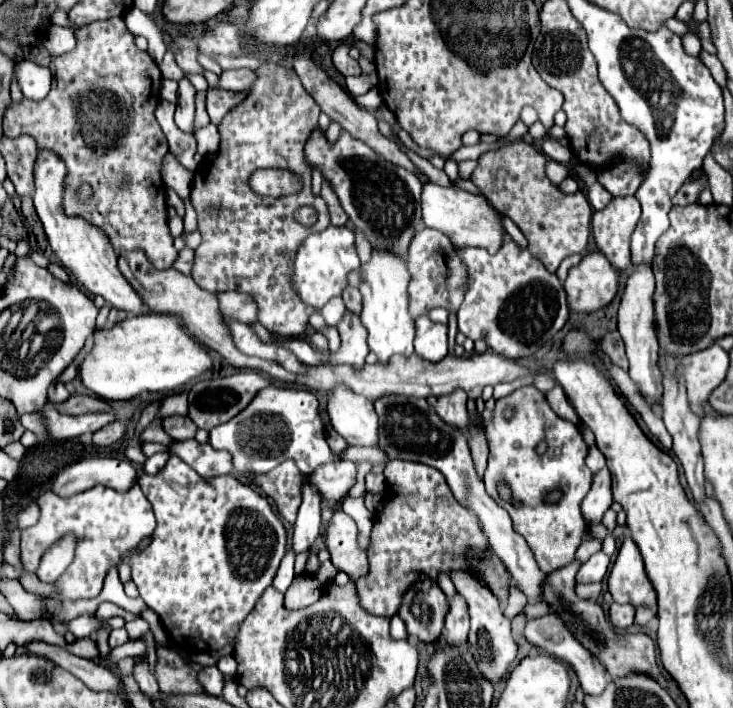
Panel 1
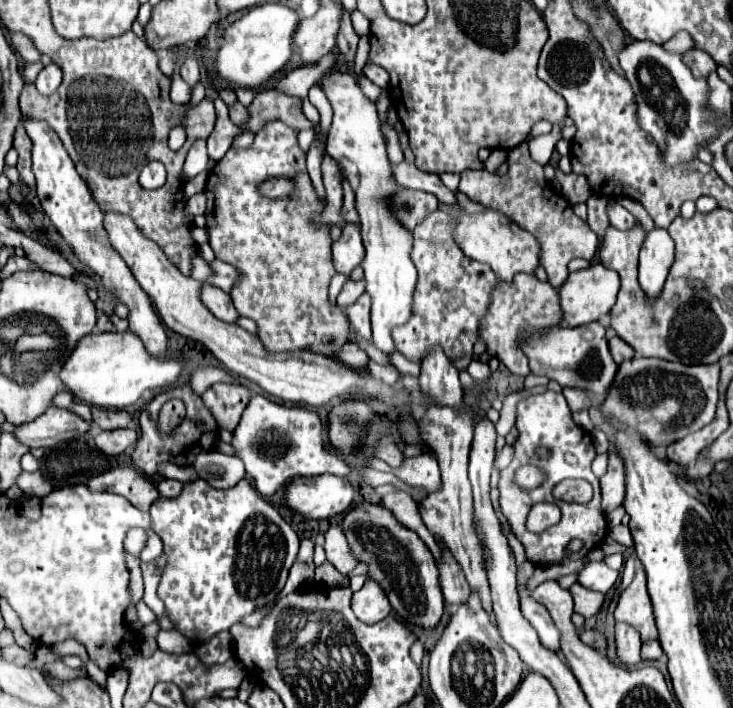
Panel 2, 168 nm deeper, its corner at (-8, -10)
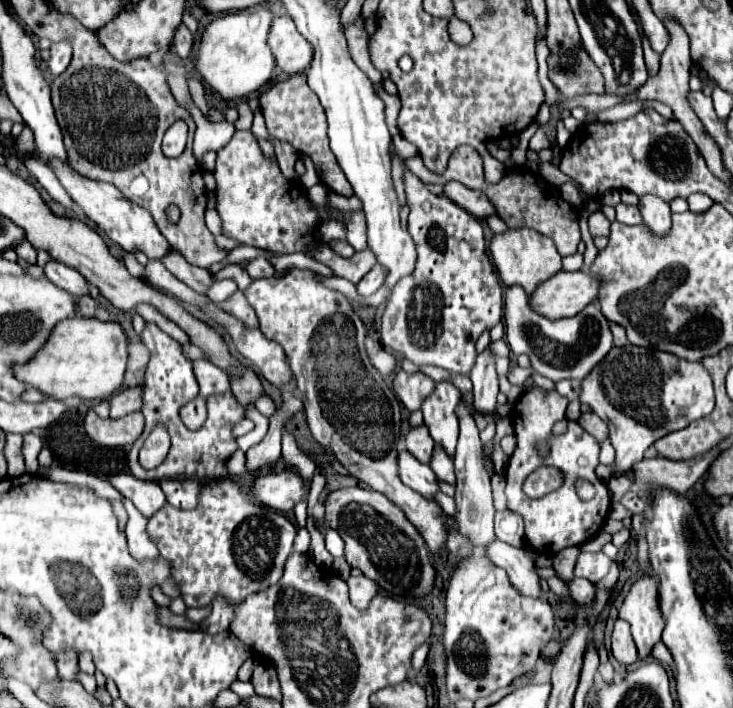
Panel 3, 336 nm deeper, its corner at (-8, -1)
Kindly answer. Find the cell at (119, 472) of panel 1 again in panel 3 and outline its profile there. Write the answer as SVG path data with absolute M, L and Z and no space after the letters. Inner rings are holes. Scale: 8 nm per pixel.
M119 472L119 474L111 474L107 476L107 482L117 488L125 498L129 498L135 508L145 514L147 518L159 510L159 506L165 504L165 494L163 490L157 486L157 482L143 482L139 478L135 478L129 472Z

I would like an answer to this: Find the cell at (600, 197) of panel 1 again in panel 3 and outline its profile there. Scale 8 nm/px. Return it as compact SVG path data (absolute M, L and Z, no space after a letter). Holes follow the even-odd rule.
M617 204L615 206L617 210L617 222L623 222L623 224L641 224L641 214L639 214L639 208L637 206L629 206L629 204Z

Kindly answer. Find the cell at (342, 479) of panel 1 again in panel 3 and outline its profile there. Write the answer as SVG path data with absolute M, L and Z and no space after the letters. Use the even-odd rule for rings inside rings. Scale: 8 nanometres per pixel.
M285 470L279 474L259 476L253 482L253 490L257 502L263 502L273 510L287 512L293 510L295 504L309 494L311 484L307 484L299 474Z

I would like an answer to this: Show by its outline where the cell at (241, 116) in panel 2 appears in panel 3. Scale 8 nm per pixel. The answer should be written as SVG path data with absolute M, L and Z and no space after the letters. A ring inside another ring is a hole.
M257 110L257 112L255 112L255 118L253 118L253 128L251 128L251 132L253 132L255 136L259 136L259 138L269 138L269 132L267 132L267 128L265 128L265 120L263 120L263 114L261 114L261 110Z

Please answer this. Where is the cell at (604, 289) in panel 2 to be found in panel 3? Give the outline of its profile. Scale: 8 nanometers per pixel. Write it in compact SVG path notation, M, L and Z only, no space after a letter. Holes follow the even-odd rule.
M581 270L557 272L535 290L531 304L539 314L547 318L575 316L599 298L601 284L601 276L585 274Z

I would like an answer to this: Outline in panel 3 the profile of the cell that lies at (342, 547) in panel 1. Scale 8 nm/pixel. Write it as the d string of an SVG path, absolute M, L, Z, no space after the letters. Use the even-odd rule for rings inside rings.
M333 528L327 530L325 542L327 542L327 550L329 550L335 558L341 558L341 556L343 556L343 540L341 540L341 536L339 536Z

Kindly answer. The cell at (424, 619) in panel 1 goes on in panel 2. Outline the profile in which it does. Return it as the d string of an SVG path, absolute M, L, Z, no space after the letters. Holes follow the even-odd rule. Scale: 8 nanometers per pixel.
M365 501L347 511L341 527L351 543L351 551L355 551L355 559L367 565L367 577L383 587L393 611L413 625L435 627L443 615L445 603L439 585L439 569L419 535L401 525L383 505Z

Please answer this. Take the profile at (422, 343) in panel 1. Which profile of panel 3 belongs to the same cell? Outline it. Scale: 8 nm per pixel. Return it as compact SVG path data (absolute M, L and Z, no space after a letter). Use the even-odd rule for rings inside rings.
M443 380L435 384L433 392L421 404L425 426L429 428L431 438L437 444L441 444L449 456L455 454L455 444L459 436L459 416L457 416L459 402L461 402L459 388L455 388L453 382Z

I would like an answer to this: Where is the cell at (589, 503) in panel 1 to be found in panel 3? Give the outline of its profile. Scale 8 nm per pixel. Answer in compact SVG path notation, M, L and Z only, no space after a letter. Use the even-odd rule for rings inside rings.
M627 344L623 348L613 348L607 358L595 366L595 370L583 380L581 390L581 402L589 404L593 412L607 422L609 426L609 438L615 448L615 462L613 462L613 478L627 474L633 470L633 464L637 464L643 458L643 452L655 444L655 440L681 430L689 426L691 422L707 416L715 408L715 394L713 394L713 382L703 366L703 362L689 362L683 358L677 358L671 352L661 352L653 348L641 348Z

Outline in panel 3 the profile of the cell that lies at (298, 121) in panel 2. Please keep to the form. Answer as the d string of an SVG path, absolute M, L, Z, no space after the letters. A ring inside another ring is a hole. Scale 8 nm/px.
M295 74L289 76L287 80L281 80L267 88L261 94L261 112L265 116L265 124L271 136L289 142L297 152L309 154L311 160L315 162L315 170L319 178L337 194L341 196L351 196L351 184L347 178L343 178L343 170L339 170L339 164L329 148L329 138L327 138L327 120L325 120L325 110L315 96L315 92L307 86L305 74Z

